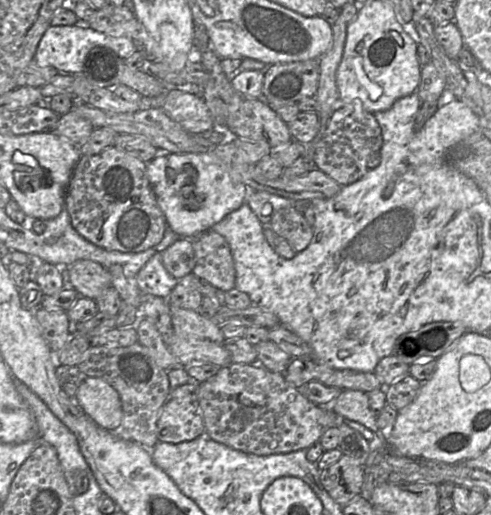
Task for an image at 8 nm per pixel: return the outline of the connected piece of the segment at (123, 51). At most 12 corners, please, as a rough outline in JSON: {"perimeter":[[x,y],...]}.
{"perimeter":[[85,24],[50,25],[34,61],[59,74],[83,73],[97,46],[122,59],[137,51],[129,38]]}

